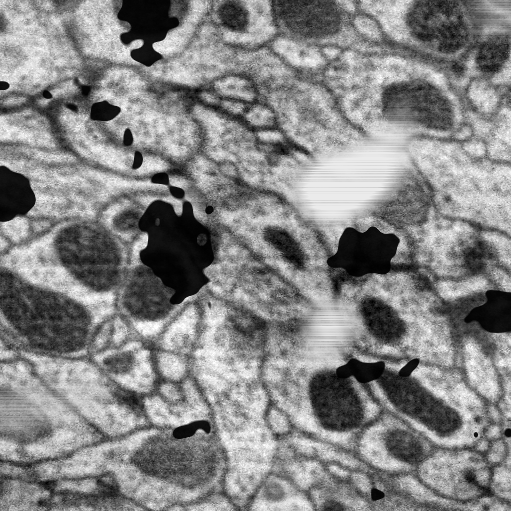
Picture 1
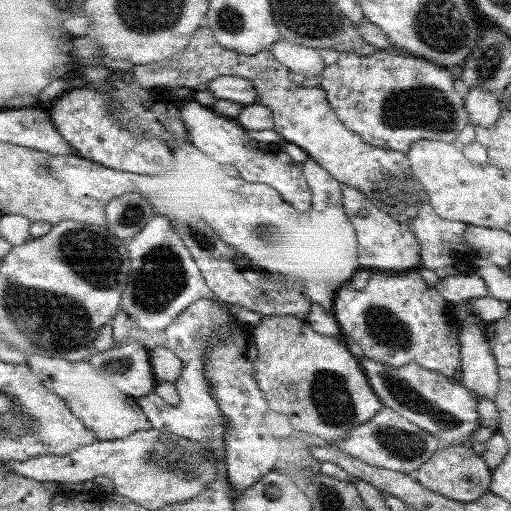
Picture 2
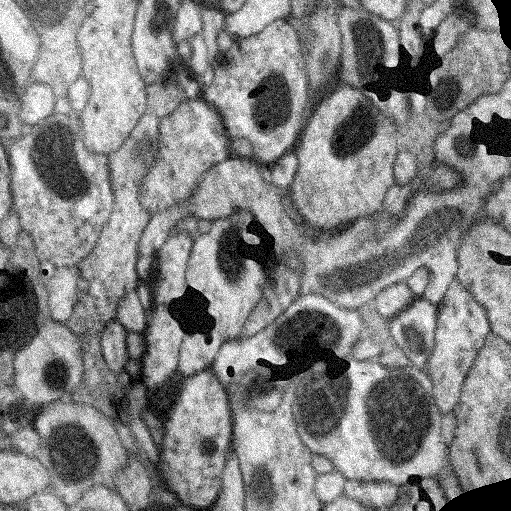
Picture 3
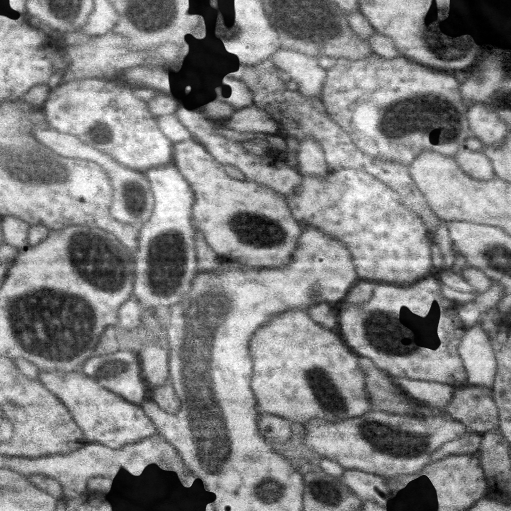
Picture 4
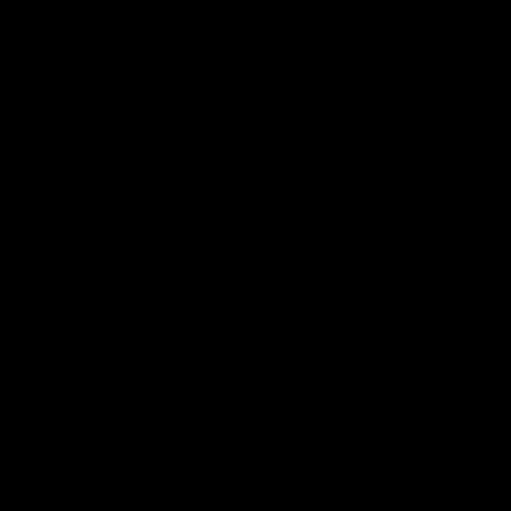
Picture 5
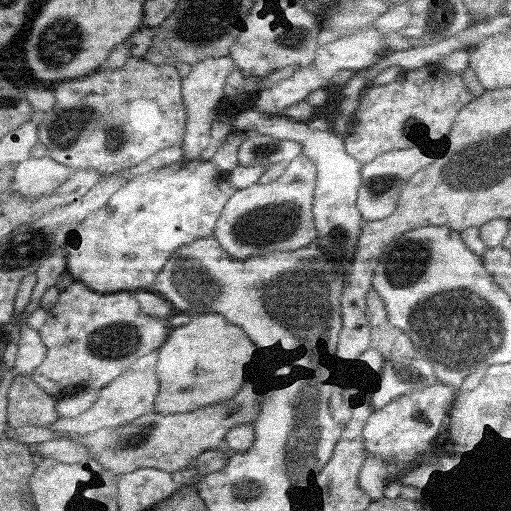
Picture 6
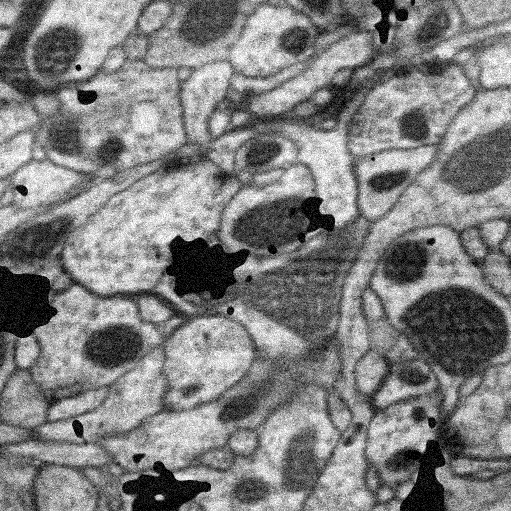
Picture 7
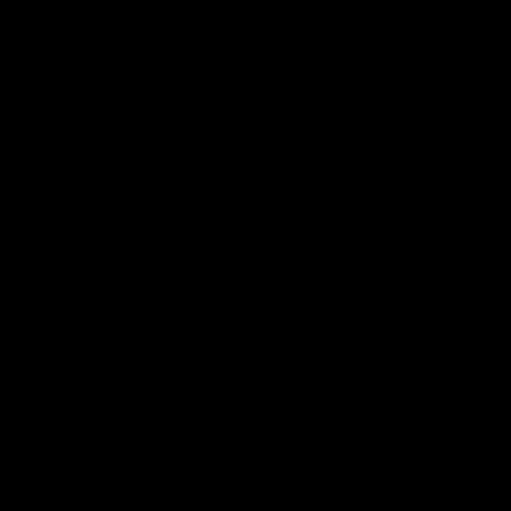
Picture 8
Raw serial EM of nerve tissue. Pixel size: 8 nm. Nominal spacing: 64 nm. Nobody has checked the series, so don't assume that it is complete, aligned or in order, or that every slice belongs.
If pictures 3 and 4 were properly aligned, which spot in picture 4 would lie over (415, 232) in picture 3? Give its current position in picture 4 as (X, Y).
(213, 411)

